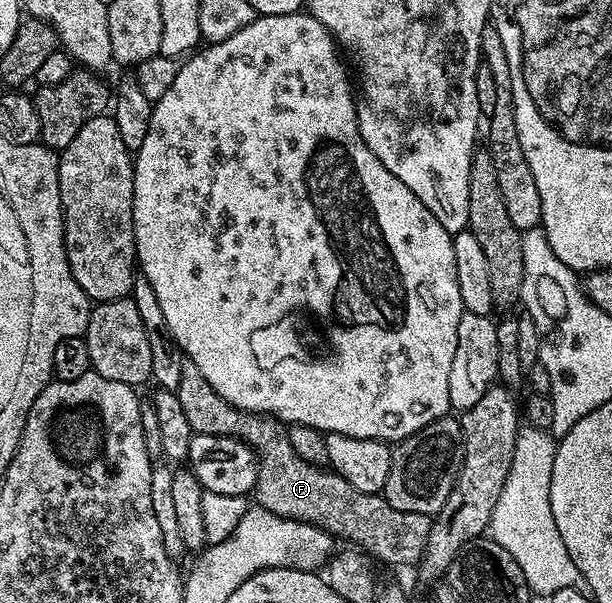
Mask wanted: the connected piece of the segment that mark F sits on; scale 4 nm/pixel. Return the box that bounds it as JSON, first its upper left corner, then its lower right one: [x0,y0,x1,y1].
[176,361,433,568]

